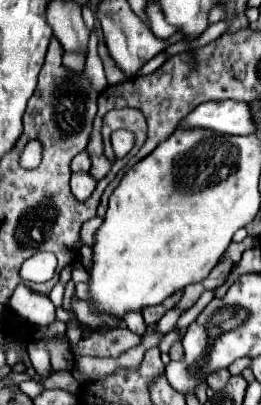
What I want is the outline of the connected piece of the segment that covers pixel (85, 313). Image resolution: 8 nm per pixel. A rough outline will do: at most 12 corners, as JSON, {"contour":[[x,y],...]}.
{"contour":[[88,302],[72,304],[76,318],[88,328],[122,326],[120,318],[96,318]]}

